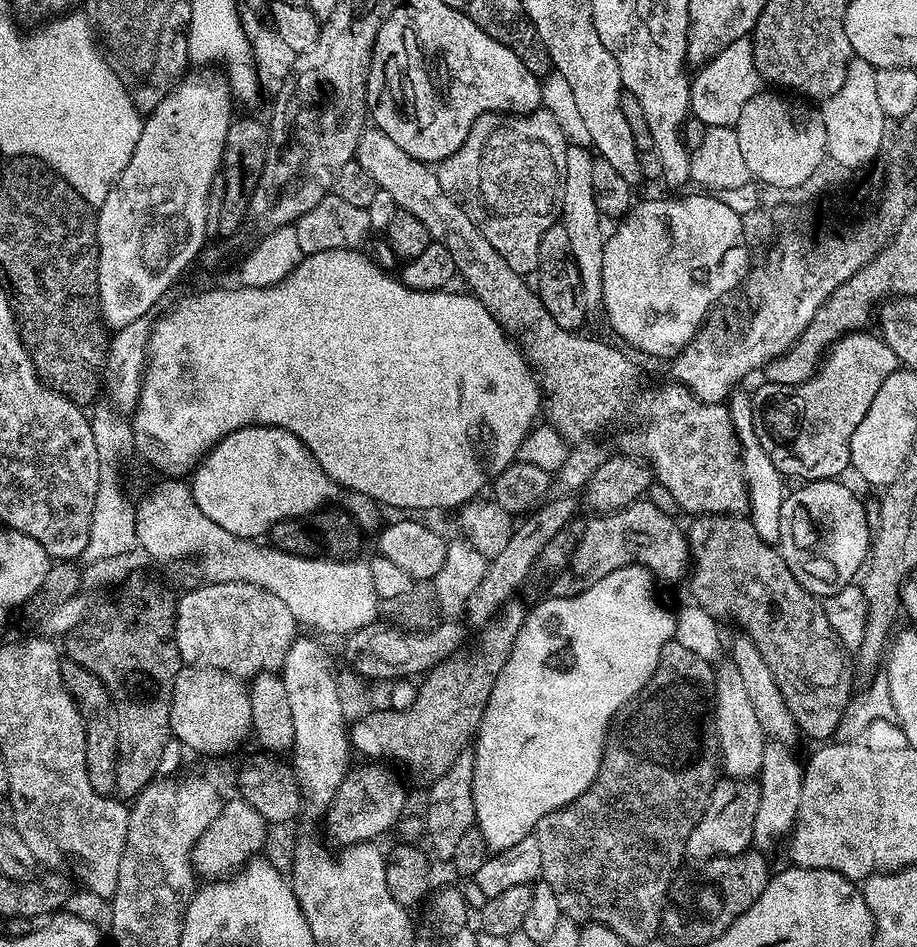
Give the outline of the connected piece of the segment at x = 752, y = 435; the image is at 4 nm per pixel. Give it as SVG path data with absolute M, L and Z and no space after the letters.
M736 390L731 393L732 401L727 401L726 407L728 415L732 417L732 427L736 430L739 447L742 449L744 479L748 489L748 508L750 513L752 512L750 521L754 530L766 543L776 546L780 543L779 515L786 495L785 481L774 466L774 462L770 462L770 458L756 441L756 431L752 425L752 401L747 391L745 393L740 391Z

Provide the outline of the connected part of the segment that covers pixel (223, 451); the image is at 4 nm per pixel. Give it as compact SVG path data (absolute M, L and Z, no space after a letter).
M251 424L242 430L234 430L218 441L191 473L190 487L194 502L219 526L239 537L251 534L256 538L260 538L263 532L264 535L271 533L272 527L278 522L321 511L335 501L332 499L338 493L336 481L328 477L322 466L318 466L316 459L309 454L308 447L294 433L285 433L283 428L265 424Z

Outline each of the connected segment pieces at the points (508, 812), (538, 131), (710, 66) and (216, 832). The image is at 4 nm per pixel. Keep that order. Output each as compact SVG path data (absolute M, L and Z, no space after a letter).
M631 564L622 570L614 570L614 574L606 574L606 578L598 578L598 582L594 582L582 594L544 598L541 604L531 605L522 630L512 647L512 653L506 658L494 682L494 690L490 690L490 702L486 702L486 710L482 714L482 722L474 739L472 789L476 811L475 827L480 829L482 838L486 838L489 849L493 853L510 850L510 846L518 846L522 838L535 833L538 822L542 822L546 814L574 802L594 782L600 769L604 753L604 739L608 736L608 728L612 725L612 719L618 715L622 706L626 706L626 702L630 702L641 692L646 682L650 682L654 670L658 670L658 658L662 658L662 650L676 634L676 612L668 609L660 601L656 587L658 587L658 581L651 572L639 568L636 564Z
M543 106L537 108L535 112L527 114L485 114L476 119L470 134L466 138L466 142L462 142L460 149L450 158L440 161L435 169L436 177L442 182L442 190L446 190L446 194L450 194L450 198L454 198L459 202L465 214L478 226L478 230L486 238L486 242L490 242L490 246L494 246L494 250L498 250L498 254L502 254L502 258L506 260L510 270L521 274L532 274L536 271L542 234L546 234L546 230L550 230L550 226L559 221L560 207L564 204L566 150L569 146L568 141L565 140L562 134L562 126L558 126L554 114L550 114L548 109Z
M747 36L738 38L738 42L730 42L711 62L703 65L700 72L691 77L693 117L697 116L702 125L712 127L733 127L742 118L742 106L750 102L753 94L761 91L762 77L756 71L756 59L752 49L752 41Z
M243 798L229 799L218 818L195 839L190 849L190 859L197 877L208 882L223 880L244 867L249 860L259 857L268 840L270 825L267 820Z

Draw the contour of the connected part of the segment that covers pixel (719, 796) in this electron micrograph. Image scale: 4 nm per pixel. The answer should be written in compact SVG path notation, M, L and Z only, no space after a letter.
M731 778L717 782L698 826L694 826L686 842L687 859L707 862L717 856L739 856L749 851L754 844L754 818L758 814L759 798L759 783Z

